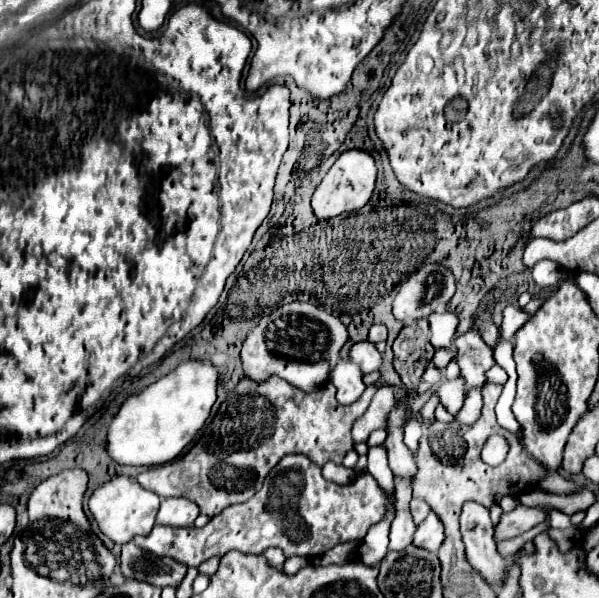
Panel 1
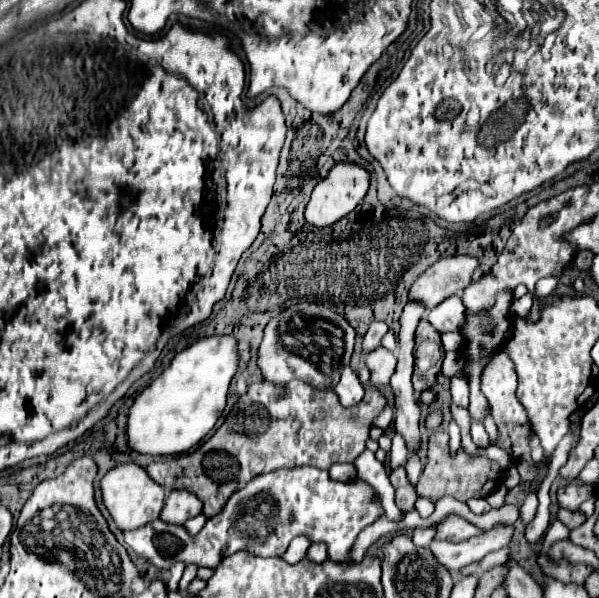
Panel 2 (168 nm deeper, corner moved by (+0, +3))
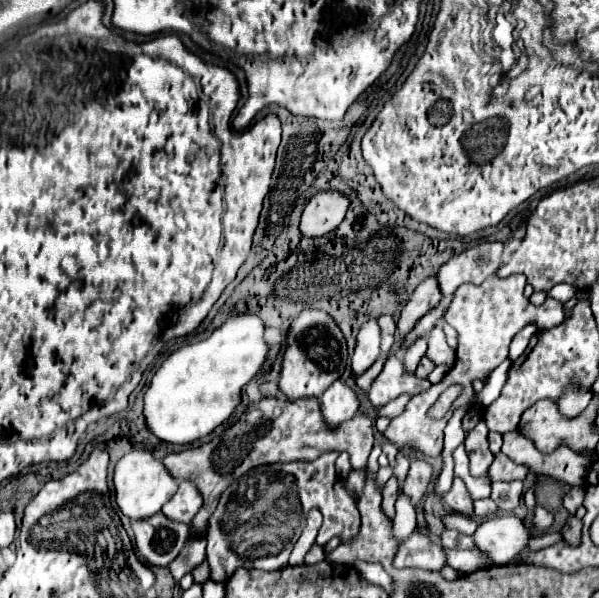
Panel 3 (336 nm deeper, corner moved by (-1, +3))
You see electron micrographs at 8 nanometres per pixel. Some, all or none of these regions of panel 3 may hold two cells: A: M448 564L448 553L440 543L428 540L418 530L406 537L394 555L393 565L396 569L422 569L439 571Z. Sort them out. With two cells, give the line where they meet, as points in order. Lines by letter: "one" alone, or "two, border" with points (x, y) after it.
A: one

